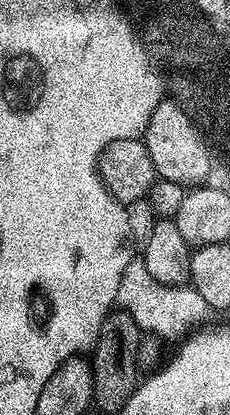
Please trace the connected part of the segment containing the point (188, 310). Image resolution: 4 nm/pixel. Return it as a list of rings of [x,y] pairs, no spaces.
[[[140,259],[132,260],[128,267],[121,273],[120,287],[117,289],[117,306],[126,313],[132,315],[133,321],[138,325],[139,330],[146,332],[152,329],[154,332],[164,335],[166,333],[191,332],[206,315],[208,306],[204,303],[200,293],[191,285],[164,285],[156,282],[152,275],[148,274],[148,269]]]

